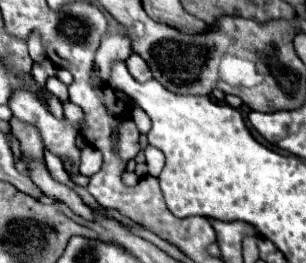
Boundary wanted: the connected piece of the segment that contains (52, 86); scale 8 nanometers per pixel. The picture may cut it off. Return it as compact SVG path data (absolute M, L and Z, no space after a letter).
M48 78L46 88L48 88L50 92L54 92L54 94L58 96L58 100L68 100L68 96L66 96L66 86L64 86L58 78Z

